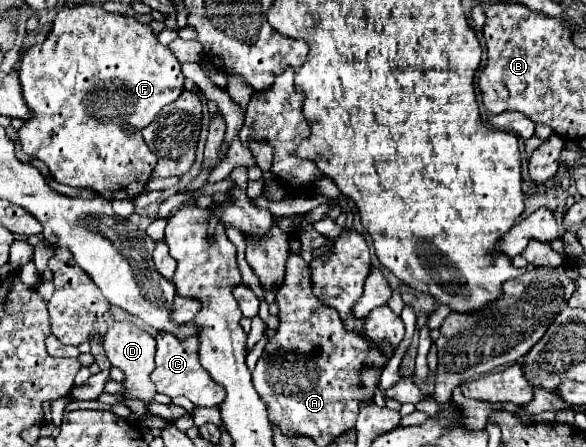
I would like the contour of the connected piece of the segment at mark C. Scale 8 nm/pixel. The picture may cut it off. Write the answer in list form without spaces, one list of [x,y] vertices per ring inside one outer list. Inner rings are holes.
[[[158,333],[156,335],[156,369],[152,371],[152,383],[156,385],[158,393],[164,393],[168,397],[178,397],[184,395],[188,397],[194,405],[198,407],[218,407],[224,397],[226,391],[216,385],[212,381],[212,377],[208,377],[208,371],[200,365],[198,361],[198,339],[190,337],[188,341],[176,341],[176,337],[172,337],[170,333]]]

